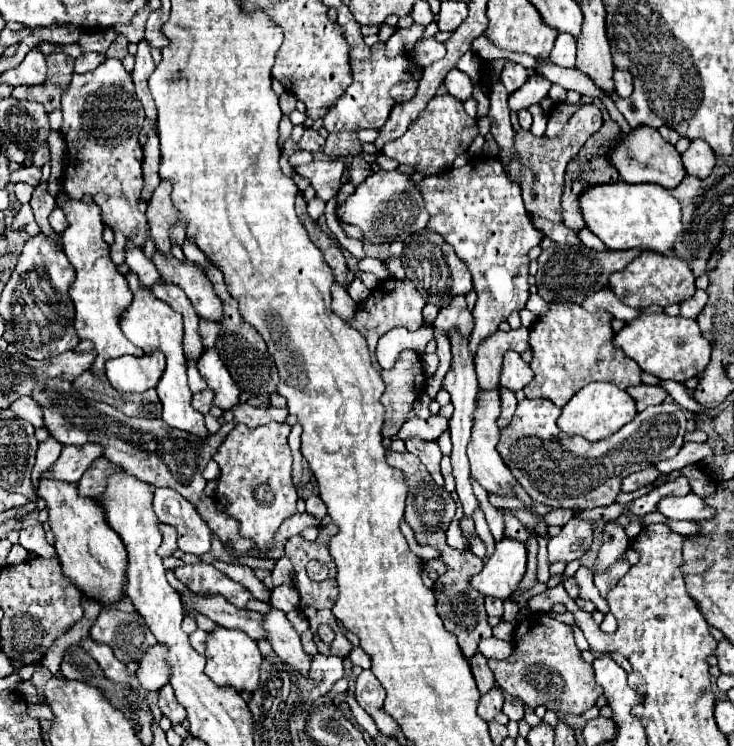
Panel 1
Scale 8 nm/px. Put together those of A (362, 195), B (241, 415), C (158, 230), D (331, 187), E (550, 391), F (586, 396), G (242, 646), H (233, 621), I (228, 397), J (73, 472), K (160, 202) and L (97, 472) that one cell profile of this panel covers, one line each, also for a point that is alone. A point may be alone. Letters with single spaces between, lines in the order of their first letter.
A
B
C K
D
E
F
G
H
I
J
L

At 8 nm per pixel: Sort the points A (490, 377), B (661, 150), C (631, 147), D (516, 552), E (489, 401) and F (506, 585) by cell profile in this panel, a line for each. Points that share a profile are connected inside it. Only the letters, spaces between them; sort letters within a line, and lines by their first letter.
A
B C
D F
E

